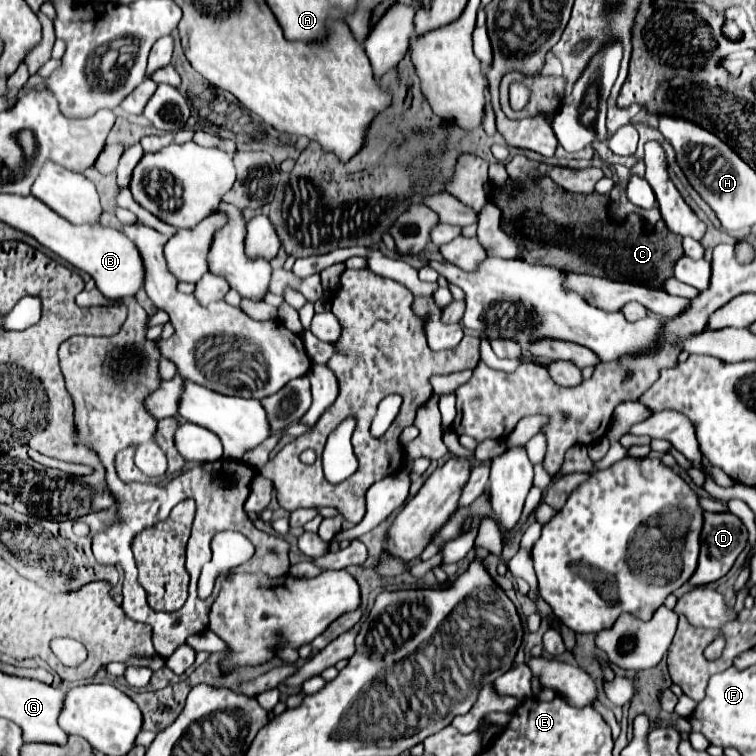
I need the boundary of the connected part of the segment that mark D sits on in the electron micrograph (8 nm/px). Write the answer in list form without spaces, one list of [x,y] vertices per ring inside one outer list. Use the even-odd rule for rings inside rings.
[[[703,513],[703,529],[701,529],[701,553],[699,553],[699,565],[695,573],[691,575],[691,585],[707,585],[717,579],[721,579],[735,563],[739,553],[747,547],[747,527],[743,521],[733,513]]]

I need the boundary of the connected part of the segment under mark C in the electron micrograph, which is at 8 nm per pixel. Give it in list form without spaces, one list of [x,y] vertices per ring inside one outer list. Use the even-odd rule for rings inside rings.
[[[549,177],[529,181],[525,191],[515,197],[511,195],[511,181],[505,189],[487,185],[487,191],[491,201],[503,213],[501,229],[519,241],[523,247],[523,259],[527,263],[617,281],[643,281],[653,287],[667,277],[673,277],[677,257],[683,257],[681,237],[669,235],[663,221],[657,221],[651,227],[641,215],[629,215],[623,221],[613,219],[609,215],[609,195],[575,195],[553,183]],[[595,217],[605,221],[601,231],[595,231],[591,225]]]

